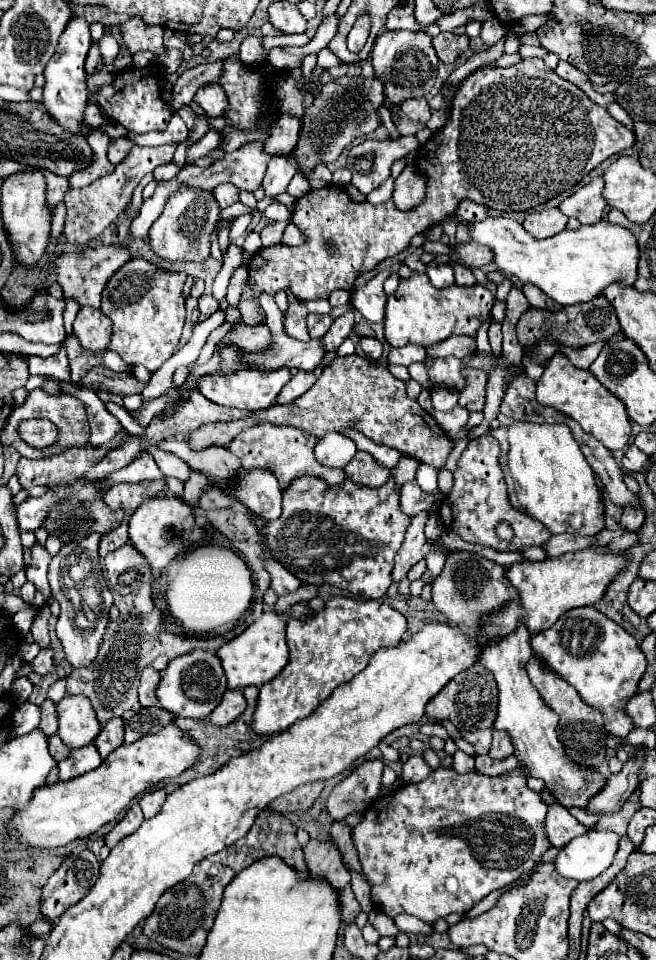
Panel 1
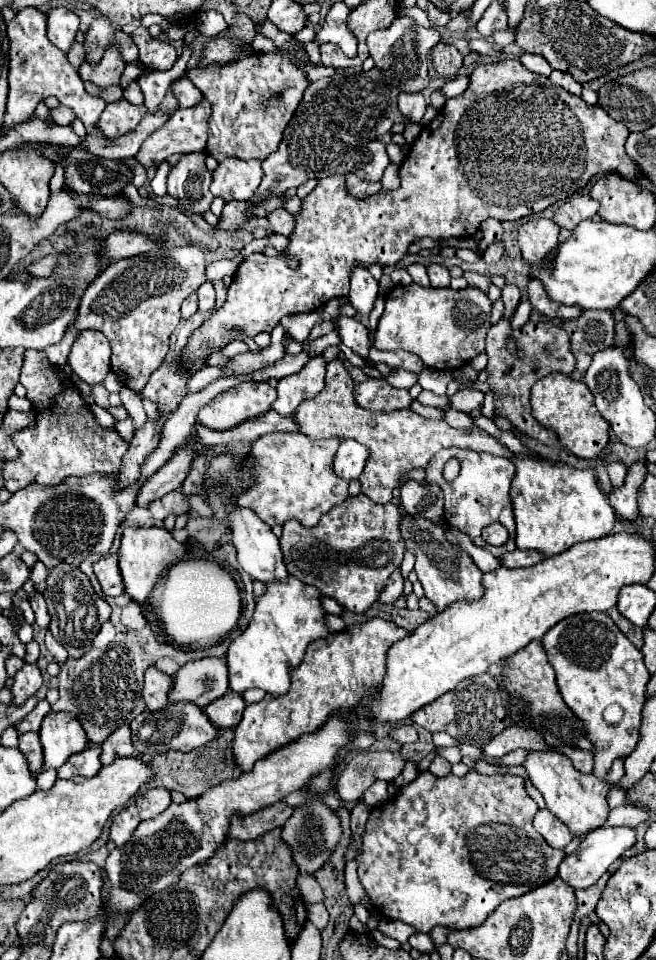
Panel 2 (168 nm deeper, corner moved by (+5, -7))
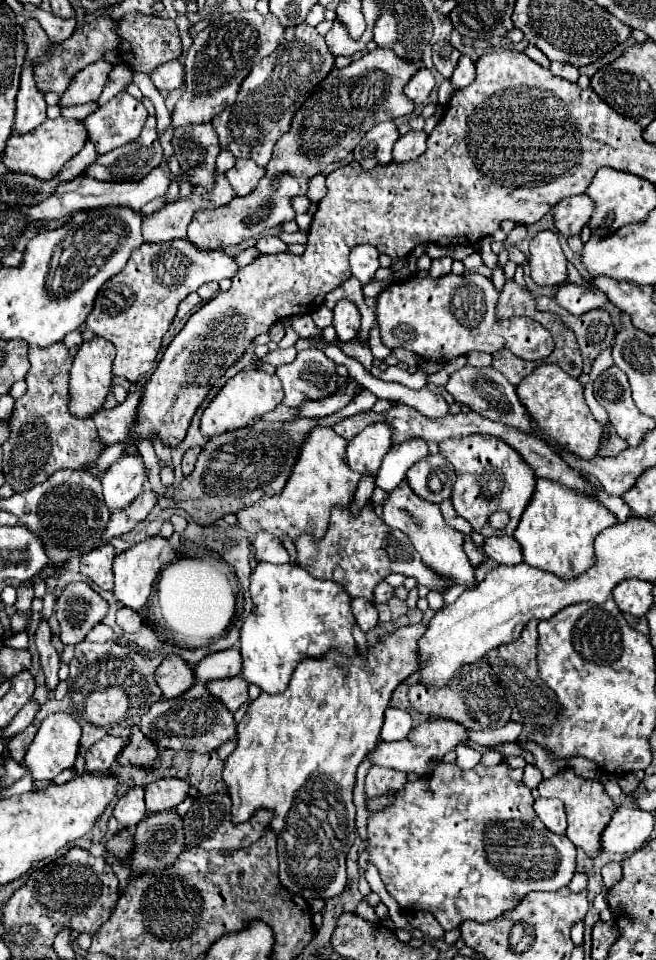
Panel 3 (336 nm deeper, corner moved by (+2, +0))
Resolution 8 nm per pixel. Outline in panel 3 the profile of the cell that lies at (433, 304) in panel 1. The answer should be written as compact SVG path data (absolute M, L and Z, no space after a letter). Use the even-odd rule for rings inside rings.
M449 273L441 279L411 277L407 281L391 283L381 291L377 297L375 319L383 345L389 349L403 347L423 359L451 361L471 351L495 353L501 348L507 348L527 361L549 357L553 351L551 333L529 317L497 319L497 299L499 291L493 287L491 279L479 273Z

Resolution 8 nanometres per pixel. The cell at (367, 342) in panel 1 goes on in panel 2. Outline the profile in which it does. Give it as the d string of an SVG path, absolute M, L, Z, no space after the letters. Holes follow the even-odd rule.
M340 318L336 322L336 328L340 332L342 344L346 344L352 352L356 352L362 358L368 358L368 352L372 348L370 344L370 336L368 330L364 328L364 324L360 320L354 318Z

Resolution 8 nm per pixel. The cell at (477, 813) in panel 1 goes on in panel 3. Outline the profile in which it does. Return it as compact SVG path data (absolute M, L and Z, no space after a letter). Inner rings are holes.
M439 763L431 775L423 775L417 781L407 781L403 791L397 793L395 801L389 807L385 807L369 817L369 821L367 821L369 861L379 869L379 875L385 883L385 889L403 909L429 911L445 931L461 925L467 919L473 919L477 923L491 921L491 919L499 917L501 913L515 909L515 905L519 905L519 901L531 891L557 891L561 887L567 887L573 873L575 873L575 855L577 855L575 845L565 835L557 837L555 833L549 833L549 829L545 829L545 825L541 825L541 821L537 821L537 813L533 811L533 803L535 803L535 799L531 795L531 789L527 789L523 785L523 769L511 769L505 763L499 763L495 767L477 765L469 771L463 771L455 763L451 763L451 765Z

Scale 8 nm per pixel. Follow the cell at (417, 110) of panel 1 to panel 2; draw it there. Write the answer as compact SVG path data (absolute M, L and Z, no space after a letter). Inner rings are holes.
M400 94L398 108L404 118L408 118L412 122L420 122L426 112L426 102L424 102L422 94Z

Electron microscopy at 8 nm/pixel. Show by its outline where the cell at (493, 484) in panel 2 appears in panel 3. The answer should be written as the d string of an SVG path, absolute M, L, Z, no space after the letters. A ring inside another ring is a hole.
M479 433L473 437L453 437L449 441L441 441L439 453L451 461L457 473L451 491L455 511L463 519L467 519L471 527L483 537L513 535L521 513L525 511L525 505L533 495L535 485L535 473L523 461L523 457L519 457L517 451L511 445L505 445L505 441L501 441L499 437L481 437ZM495 511L509 513L509 523L503 529L495 529L489 525L489 515L493 515Z

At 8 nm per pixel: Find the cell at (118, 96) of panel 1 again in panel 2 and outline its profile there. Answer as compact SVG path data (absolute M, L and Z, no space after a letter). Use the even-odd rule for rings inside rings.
M122 98L122 100L106 106L98 124L108 138L118 138L126 132L132 132L140 124L144 114L146 114L144 106L134 106L126 98Z

